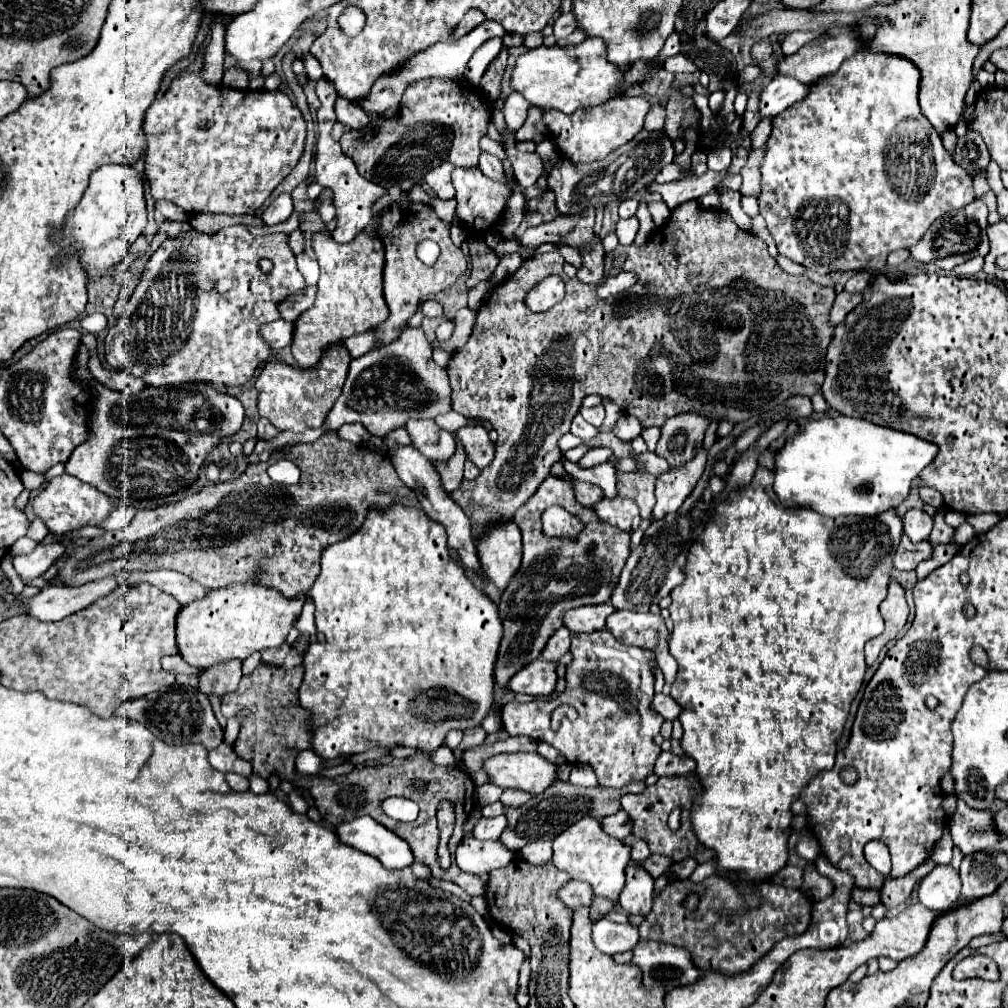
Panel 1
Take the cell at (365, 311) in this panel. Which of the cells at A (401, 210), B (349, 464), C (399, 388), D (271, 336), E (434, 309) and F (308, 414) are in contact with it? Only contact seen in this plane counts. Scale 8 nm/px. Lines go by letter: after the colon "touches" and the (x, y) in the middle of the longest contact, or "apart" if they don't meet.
A: touches (382, 282)
B: apart
C: apart
D: touches (292, 334)
E: apart
F: touches (320, 357)

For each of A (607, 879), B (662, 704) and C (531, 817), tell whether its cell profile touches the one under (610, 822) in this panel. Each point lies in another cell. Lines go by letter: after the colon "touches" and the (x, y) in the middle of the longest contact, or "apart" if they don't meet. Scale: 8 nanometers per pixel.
A: touches (608, 833)
B: apart
C: touches (611, 814)

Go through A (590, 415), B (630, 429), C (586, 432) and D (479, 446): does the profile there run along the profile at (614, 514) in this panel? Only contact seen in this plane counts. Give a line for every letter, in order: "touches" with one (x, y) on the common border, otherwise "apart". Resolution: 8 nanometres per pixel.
A: apart
B: apart
C: apart
D: apart

